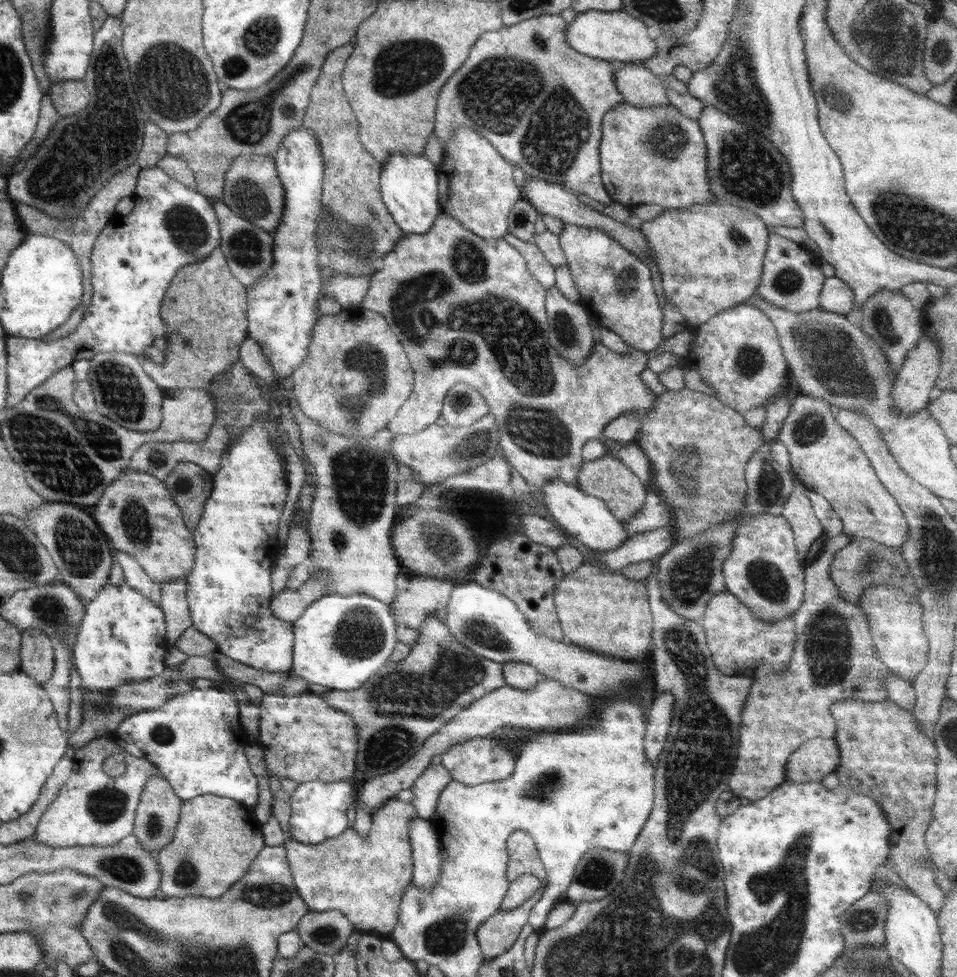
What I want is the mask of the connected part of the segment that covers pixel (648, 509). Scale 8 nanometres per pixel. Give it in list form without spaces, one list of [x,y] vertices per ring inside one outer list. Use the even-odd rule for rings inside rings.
[[[648,487],[646,500],[637,515],[624,519],[622,523],[629,536],[656,530],[671,524],[671,510],[659,492]]]

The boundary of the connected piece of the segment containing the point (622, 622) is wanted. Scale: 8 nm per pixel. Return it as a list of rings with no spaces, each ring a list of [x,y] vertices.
[[[584,562],[580,568],[565,574],[554,592],[554,608],[564,636],[572,643],[591,648],[624,660],[638,660],[651,650],[653,619],[648,604],[645,581],[626,578],[621,572],[599,568],[594,563]]]

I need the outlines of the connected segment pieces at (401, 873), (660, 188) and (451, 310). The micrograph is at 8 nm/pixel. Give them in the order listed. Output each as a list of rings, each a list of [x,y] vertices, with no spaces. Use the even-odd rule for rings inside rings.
[[[395,797],[373,812],[372,826],[367,836],[362,836],[353,827],[348,827],[342,834],[315,845],[302,844],[294,839],[285,841],[283,845],[298,894],[310,911],[320,913],[327,910],[339,910],[346,915],[356,929],[363,932],[374,931],[380,936],[394,930],[403,890],[413,882],[409,824],[414,817],[417,817],[417,814],[411,802],[404,802]]]
[[[622,103],[602,119],[601,182],[612,200],[633,209],[644,204],[678,209],[717,200],[708,181],[706,154],[699,125],[674,105],[649,109]]]
[[[441,212],[435,220],[433,227],[424,234],[408,234],[405,235],[396,243],[394,250],[388,252],[379,262],[378,268],[371,276],[368,292],[365,294],[362,304],[357,307],[362,309],[373,310],[381,314],[386,322],[390,325],[396,338],[402,343],[405,353],[409,358],[409,363],[414,371],[413,390],[408,400],[400,407],[396,416],[388,423],[387,428],[393,434],[416,434],[419,430],[424,430],[427,426],[435,423],[435,420],[441,416],[442,407],[446,394],[452,386],[458,383],[469,384],[472,389],[476,390],[488,403],[489,412],[495,416],[496,422],[501,432],[499,443],[502,448],[502,455],[509,461],[509,464],[514,467],[524,480],[530,486],[541,487],[543,484],[550,482],[552,479],[563,480],[569,485],[577,486],[577,476],[580,467],[585,460],[582,456],[582,449],[586,442],[591,439],[600,439],[604,427],[611,420],[622,416],[624,413],[634,413],[639,421],[651,411],[658,395],[646,387],[643,382],[641,372],[647,368],[649,356],[643,350],[632,348],[629,344],[627,352],[614,352],[601,343],[593,346],[591,355],[585,360],[584,364],[571,364],[565,358],[558,356],[558,353],[550,348],[548,340],[546,340],[548,321],[545,311],[545,289],[537,280],[530,274],[527,269],[526,260],[522,254],[511,246],[503,238],[485,239],[473,232],[470,232],[458,219],[455,219],[448,213]]]

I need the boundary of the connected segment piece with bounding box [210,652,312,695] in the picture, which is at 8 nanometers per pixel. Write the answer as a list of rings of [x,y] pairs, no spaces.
[[[218,652],[210,658],[218,663],[220,671],[228,678],[239,680],[246,685],[252,684],[262,689],[265,694],[299,695],[312,688],[306,679],[300,678],[292,670],[282,673],[268,673],[242,665],[242,663]]]

